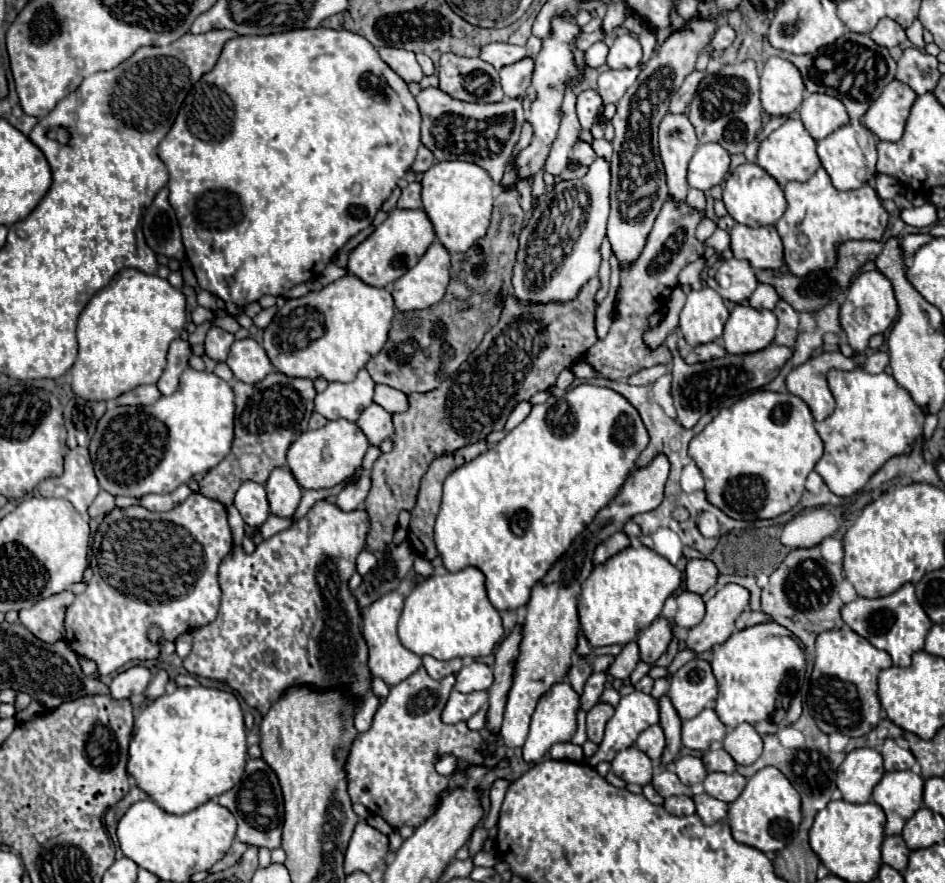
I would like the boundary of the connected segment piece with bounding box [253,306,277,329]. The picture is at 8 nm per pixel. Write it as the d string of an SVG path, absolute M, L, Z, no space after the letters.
M273 306L268 309L262 309L259 314L253 318L253 323L261 329L265 329L270 322L272 322L273 317L277 311L277 306Z

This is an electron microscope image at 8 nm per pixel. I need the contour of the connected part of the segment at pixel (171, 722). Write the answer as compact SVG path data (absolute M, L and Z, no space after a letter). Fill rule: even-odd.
M194 686L162 694L142 710L134 722L126 770L162 810L186 814L234 788L246 758L246 728L236 696Z

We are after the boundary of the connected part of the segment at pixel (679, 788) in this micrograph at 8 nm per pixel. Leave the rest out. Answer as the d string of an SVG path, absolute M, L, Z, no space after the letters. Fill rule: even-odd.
M664 770L662 774L656 774L656 776L652 778L652 786L654 786L654 790L656 790L662 798L680 796L680 794L692 796L692 788L686 786L686 784L682 784L672 770Z

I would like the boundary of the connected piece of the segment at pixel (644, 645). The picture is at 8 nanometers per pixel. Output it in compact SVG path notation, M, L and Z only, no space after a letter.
M664 616L656 618L646 630L642 630L642 634L636 640L638 642L638 648L640 648L640 660L646 662L648 666L656 664L656 660L668 648L670 640L672 640L670 620L664 618Z

